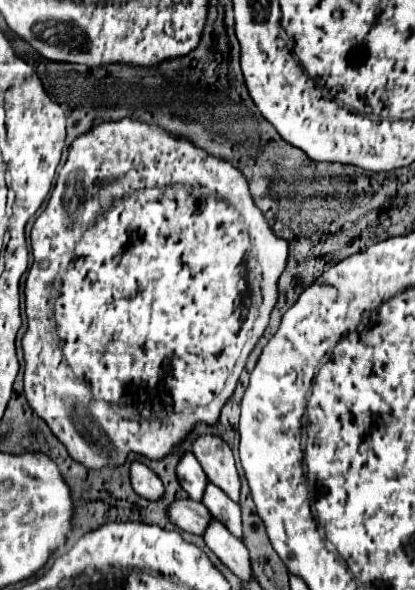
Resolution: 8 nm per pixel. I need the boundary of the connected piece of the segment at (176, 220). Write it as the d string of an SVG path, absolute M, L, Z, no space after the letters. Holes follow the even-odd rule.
M123 118L119 122L105 122L87 134L79 136L71 150L67 164L59 172L57 184L51 192L51 198L47 202L45 212L35 220L33 230L31 230L31 248L33 248L33 266L27 276L27 286L25 286L25 312L27 312L27 332L23 336L23 354L25 354L25 396L35 410L37 416L41 416L51 432L65 444L67 452L71 454L73 460L81 462L87 468L101 468L101 466L119 466L127 460L129 452L143 454L149 460L159 460L171 452L171 448L185 438L185 434L191 430L191 426L205 422L205 424L215 424L221 404L227 402L227 398L233 394L235 384L239 380L243 362L261 338L263 330L267 328L269 314L277 302L277 278L281 276L285 262L287 262L287 240L277 238L265 218L261 216L259 208L251 200L251 192L247 188L247 180L239 170L235 170L229 162L219 160L211 154L207 154L201 148L195 148L193 144L185 140L177 140L169 136L167 132L159 130L157 126L141 124L129 118ZM143 168L143 186L141 190L135 190L133 194L125 196L121 204L111 206L103 214L97 216L91 214L91 208L85 206L87 198L91 196L91 190L87 190L87 174L127 174L129 170ZM65 342L79 342L77 346L85 348L85 354L91 354L91 364L89 372L83 378L77 378L73 368L69 366L65 354L63 354L63 344ZM77 384L83 386L85 394L79 396L77 402Z

